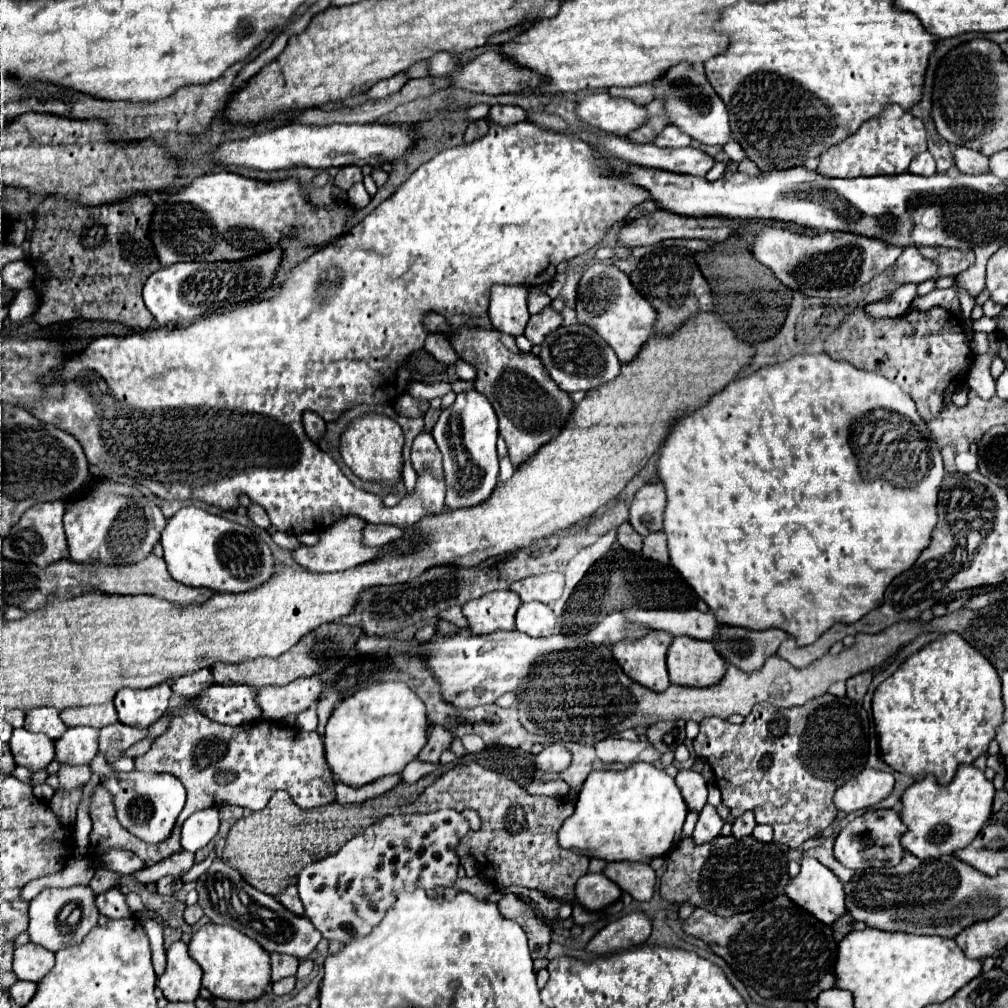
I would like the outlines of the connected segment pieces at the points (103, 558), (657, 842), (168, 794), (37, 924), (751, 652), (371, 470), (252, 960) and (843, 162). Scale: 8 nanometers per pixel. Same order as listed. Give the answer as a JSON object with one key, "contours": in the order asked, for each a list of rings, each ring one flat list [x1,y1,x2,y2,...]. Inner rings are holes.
{"contours":[[[102,480,86,498,66,504,64,512,64,532,70,558,78,564,136,564,152,552,164,526,166,518,152,500,148,500,138,488,112,480]],[[634,762,624,770,592,772,586,778,574,814,558,830,558,844,606,862,650,862,674,848,686,814,674,778,652,764]],[[134,770,134,772,120,772,112,778,102,778,100,782,114,796,118,820,130,834,152,844,158,844,170,836,174,822,186,802,186,790,180,784,180,780,168,774,150,774]],[[70,886,70,888,46,888,42,890,32,902,30,902,30,926,28,926,28,936,30,936,30,942,50,950,50,952,58,952,60,948,66,948,66,946,74,946,74,944,80,944,82,938,98,924,98,908,94,904,94,892,88,888,88,886],[68,904,76,904,80,910,82,910,82,920,76,924,74,932,70,932,68,928,62,926,62,922,58,920,60,912,64,906]],[[720,624,712,644,716,652,726,660,726,664,732,664,742,672,754,672,764,666,764,660,768,656,774,656,778,652,780,642,784,642,786,638,788,634,778,628,756,632]],[[378,414,354,420,340,440,340,454,344,462,350,466,350,470,358,478,376,482,380,486,396,486,396,482,402,478,402,468,404,468,402,448,404,448,402,428,394,420]],[[206,924,188,944,192,960,196,960,204,972,202,986,212,992,214,998,236,1000,236,1002,250,1002,258,1000,270,980,270,954,256,944,256,940,244,936,240,930,224,924]],[[888,106,880,118,868,120,862,128,848,136,842,144,828,148,820,156,818,172,832,178,856,178,856,176,876,176,876,174,896,174,906,172,910,160,926,150,926,130,924,124,900,106]]]}

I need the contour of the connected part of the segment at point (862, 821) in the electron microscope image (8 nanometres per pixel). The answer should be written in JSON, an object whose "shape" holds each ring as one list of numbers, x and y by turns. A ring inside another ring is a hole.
{"shape":[[868,810,866,814,854,818,846,828,836,838,834,844,834,856,840,864,846,868,854,870,864,870,864,868,892,868,896,866,902,856,904,848,900,846,900,838,906,832,902,820,898,818,898,812,894,810]]}

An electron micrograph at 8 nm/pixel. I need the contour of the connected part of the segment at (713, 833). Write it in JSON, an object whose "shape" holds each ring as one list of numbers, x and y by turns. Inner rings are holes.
{"shape":[[706,804,704,810,700,812,700,818,698,818,696,828,692,832,692,842,698,846,712,842,716,836,720,836,722,826,724,826,724,820,716,814,716,808]]}

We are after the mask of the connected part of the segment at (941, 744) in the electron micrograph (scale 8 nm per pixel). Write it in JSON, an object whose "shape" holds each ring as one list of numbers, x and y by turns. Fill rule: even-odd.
{"shape":[[946,634,930,644,926,644,922,650,918,650,916,654,912,654,888,680,884,680,878,690,874,692,874,698,872,698,872,712,874,712,874,726,880,734,880,752,882,752,882,760,894,768,896,772,900,774,910,774,910,776,924,776,924,774,934,774,938,778,940,784,950,784,950,780,954,778,956,770,960,764,972,764,978,756,986,754,990,742,994,740,996,736,996,728,1004,722,1002,714,1004,714,1004,704,1002,704,1002,682,1000,682,1000,676,996,672,996,668,978,652,974,650,960,634]]}

